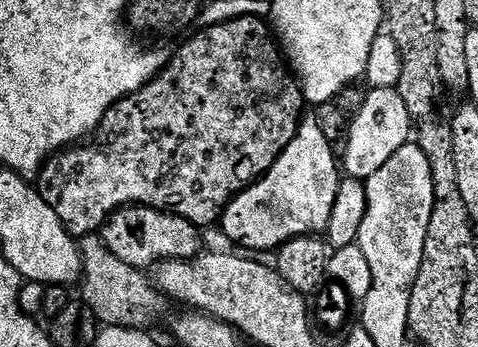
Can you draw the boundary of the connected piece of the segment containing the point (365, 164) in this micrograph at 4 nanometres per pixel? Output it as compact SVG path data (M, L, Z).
M372 88L361 104L353 122L348 126L342 152L343 169L350 174L377 172L386 161L411 141L413 121L400 94L393 88Z

